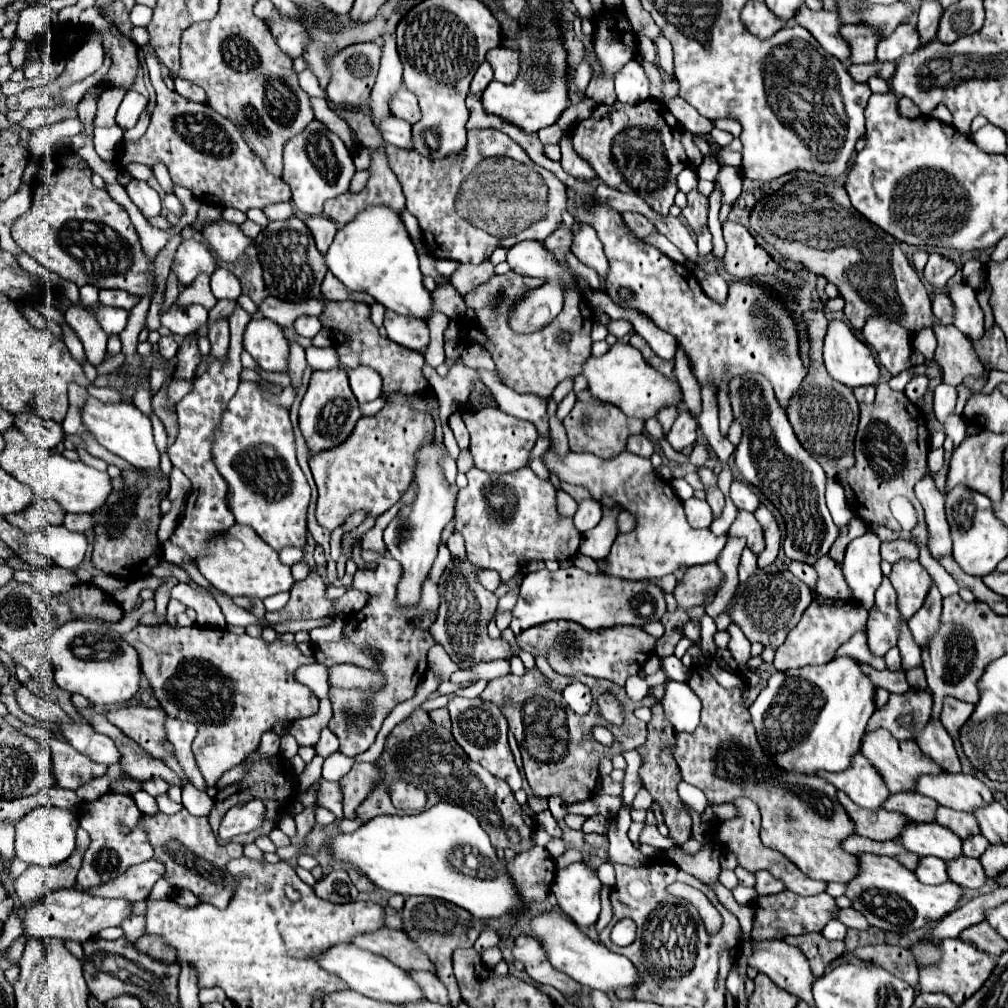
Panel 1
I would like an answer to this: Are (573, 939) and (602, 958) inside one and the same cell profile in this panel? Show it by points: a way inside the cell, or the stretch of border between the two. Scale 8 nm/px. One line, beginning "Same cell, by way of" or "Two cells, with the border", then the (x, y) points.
Same cell, by way of (588, 950)

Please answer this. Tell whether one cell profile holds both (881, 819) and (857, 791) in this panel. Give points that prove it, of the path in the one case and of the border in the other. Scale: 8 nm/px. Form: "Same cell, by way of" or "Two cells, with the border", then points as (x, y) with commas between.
Two cells, with the border (839, 791), (843, 791), (844, 793), (846, 793), (846, 795), (848, 795), (848, 797), (850, 797), (850, 799), (860, 807), (875, 810), (883, 808)

